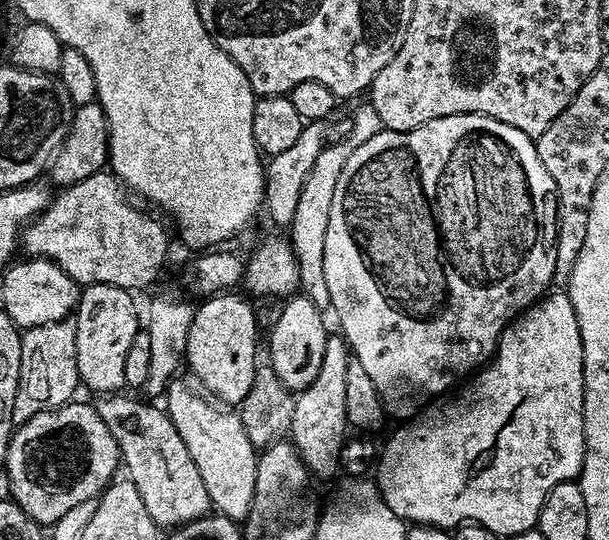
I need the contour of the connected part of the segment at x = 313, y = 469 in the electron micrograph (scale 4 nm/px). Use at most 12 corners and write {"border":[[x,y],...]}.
{"border":[[330,335],[288,436],[314,478],[339,469],[351,350]]}

